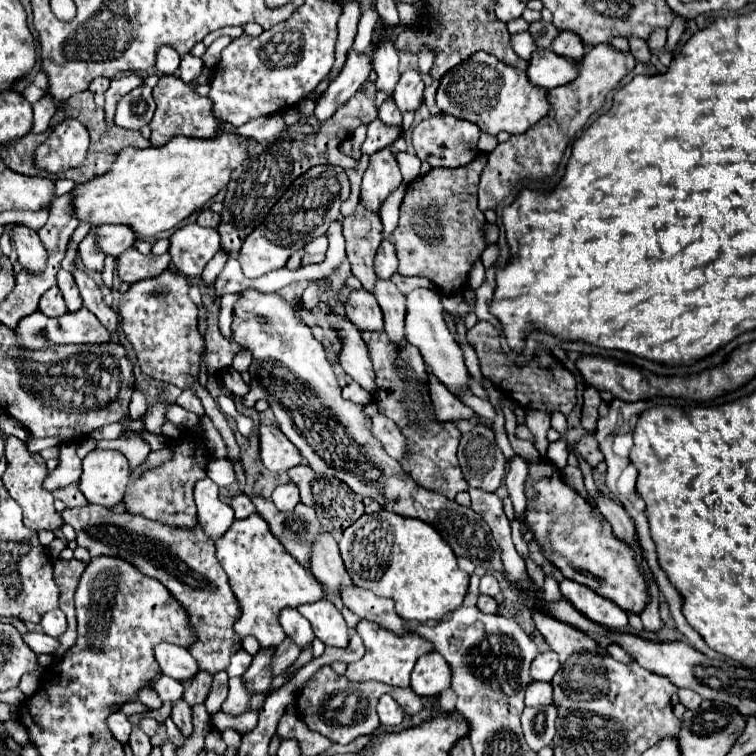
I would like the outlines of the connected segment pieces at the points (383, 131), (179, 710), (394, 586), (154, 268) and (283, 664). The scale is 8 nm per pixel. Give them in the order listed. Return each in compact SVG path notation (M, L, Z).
M377 119L377 121L369 123L367 139L365 139L361 151L363 151L365 155L371 155L371 153L375 153L375 151L379 151L379 149L391 145L391 143L401 135L401 131L403 131L401 127L391 127L391 125L385 125L385 123L381 123L381 121Z
M177 701L173 705L173 713L171 713L173 723L181 729L181 733L185 737L189 737L193 733L193 723L191 723L191 707L185 701Z
M381 509L363 515L345 529L339 547L351 581L357 587L373 591L377 597L393 599L397 615L405 621L441 621L463 603L469 575L457 567L455 553L425 521Z
M135 247L117 255L117 275L121 281L135 283L141 279L161 275L171 263L169 253L163 255L141 255Z
M287 637L279 647L275 647L273 657L271 657L271 675L277 677L281 675L285 669L289 669L299 657L299 649L297 645Z

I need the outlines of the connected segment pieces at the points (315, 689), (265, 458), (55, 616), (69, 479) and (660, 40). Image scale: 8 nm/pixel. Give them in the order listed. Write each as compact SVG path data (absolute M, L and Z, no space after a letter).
M323 665L321 669L317 669L317 673L309 679L309 685L305 685L305 689L301 689L301 693L297 693L295 699L295 709L301 717L301 721L305 721L305 725L311 731L317 731L321 735L325 735L327 739L331 739L333 743L343 743L345 745L345 733L341 739L341 719L329 719L329 713L337 711L341 713L343 707L339 709L331 709L331 699L339 693L339 679L345 679L343 675L337 675L331 665Z
M259 425L259 457L269 471L289 471L303 463L297 447L277 429L277 425Z
M61 609L49 611L49 613L41 619L41 627L43 627L43 633L49 635L49 637L59 637L61 633L65 633L67 621L65 621L65 615L61 613Z
M63 443L59 449L59 467L45 479L45 489L53 491L57 487L77 483L81 477L81 459L75 453L75 443Z
M655 29L655 31L649 35L647 45L649 45L651 49L661 49L661 47L665 47L665 41L667 41L667 29Z

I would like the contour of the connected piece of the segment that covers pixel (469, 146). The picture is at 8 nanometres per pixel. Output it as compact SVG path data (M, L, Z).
M433 115L427 121L421 121L415 129L413 129L413 149L415 155L421 161L427 161L431 167L463 167L467 163L471 163L475 159L475 155L479 153L477 149L477 139L479 139L479 129L477 125L457 119L457 117L449 117L449 115Z

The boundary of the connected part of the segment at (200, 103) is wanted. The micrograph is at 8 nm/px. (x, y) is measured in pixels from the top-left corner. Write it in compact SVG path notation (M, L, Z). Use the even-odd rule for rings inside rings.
M163 75L153 89L155 97L155 117L149 123L151 127L151 145L153 147L163 147L169 139L177 135L193 137L193 139L213 139L221 133L221 123L217 117L213 117L213 101L209 97L201 97L195 93L191 85L185 85L179 77L175 75Z

